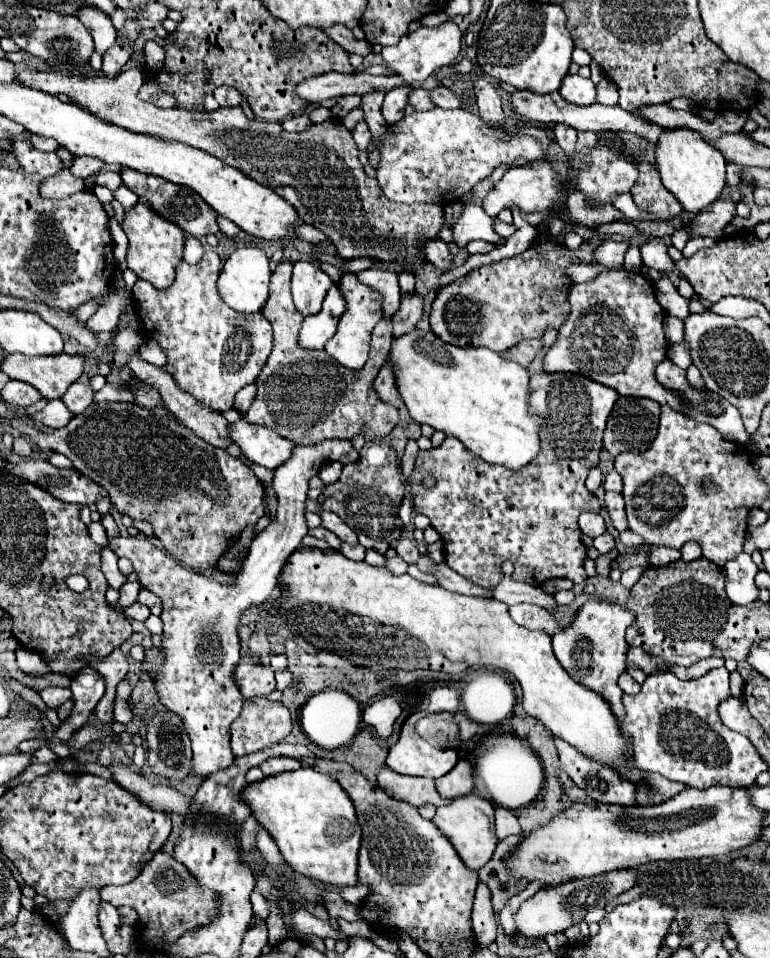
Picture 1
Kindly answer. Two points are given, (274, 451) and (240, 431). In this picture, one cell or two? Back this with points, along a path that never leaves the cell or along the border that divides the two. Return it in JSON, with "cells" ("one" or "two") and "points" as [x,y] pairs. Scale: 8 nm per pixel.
{"cells":"one","points":[[257,443]]}

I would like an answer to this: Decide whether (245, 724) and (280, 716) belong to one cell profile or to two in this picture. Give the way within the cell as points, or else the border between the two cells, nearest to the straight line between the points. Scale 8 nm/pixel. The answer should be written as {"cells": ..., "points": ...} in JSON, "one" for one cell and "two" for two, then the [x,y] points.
{"cells":"one","points":[[264,723]]}

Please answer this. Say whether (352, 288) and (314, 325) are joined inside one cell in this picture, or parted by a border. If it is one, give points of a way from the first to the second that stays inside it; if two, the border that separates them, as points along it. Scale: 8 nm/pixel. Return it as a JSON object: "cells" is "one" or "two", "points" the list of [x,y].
{"cells":"two","points":[[324,348],[326,343],[336,334],[337,324],[345,313],[345,297],[344,294],[341,294],[340,286],[337,283]]}

